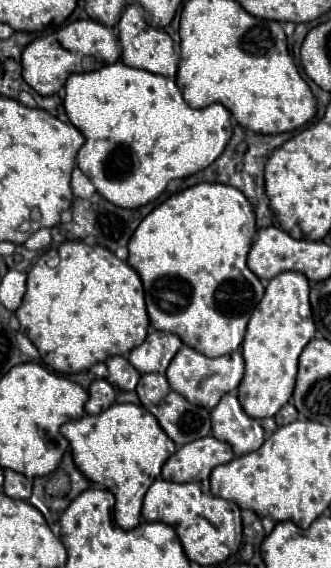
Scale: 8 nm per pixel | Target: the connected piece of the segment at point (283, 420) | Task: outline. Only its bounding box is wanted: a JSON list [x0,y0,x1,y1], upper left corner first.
[274,403,298,427]

